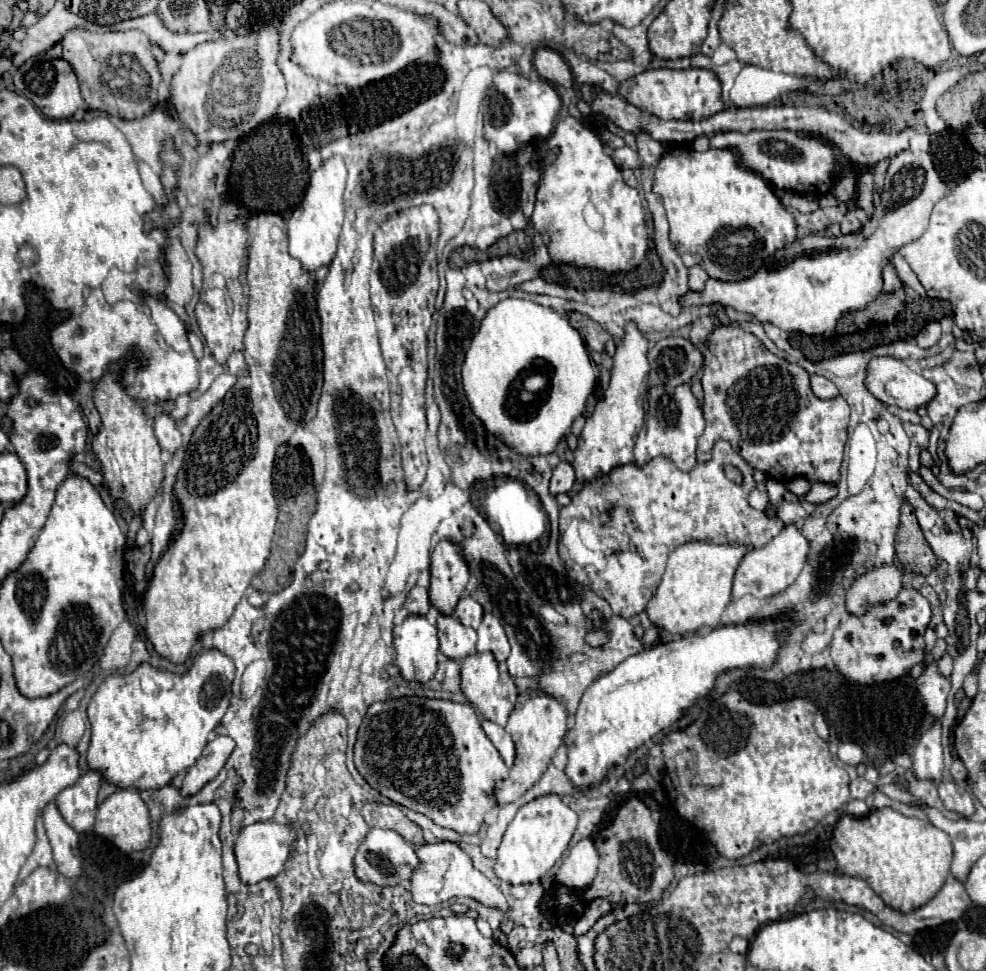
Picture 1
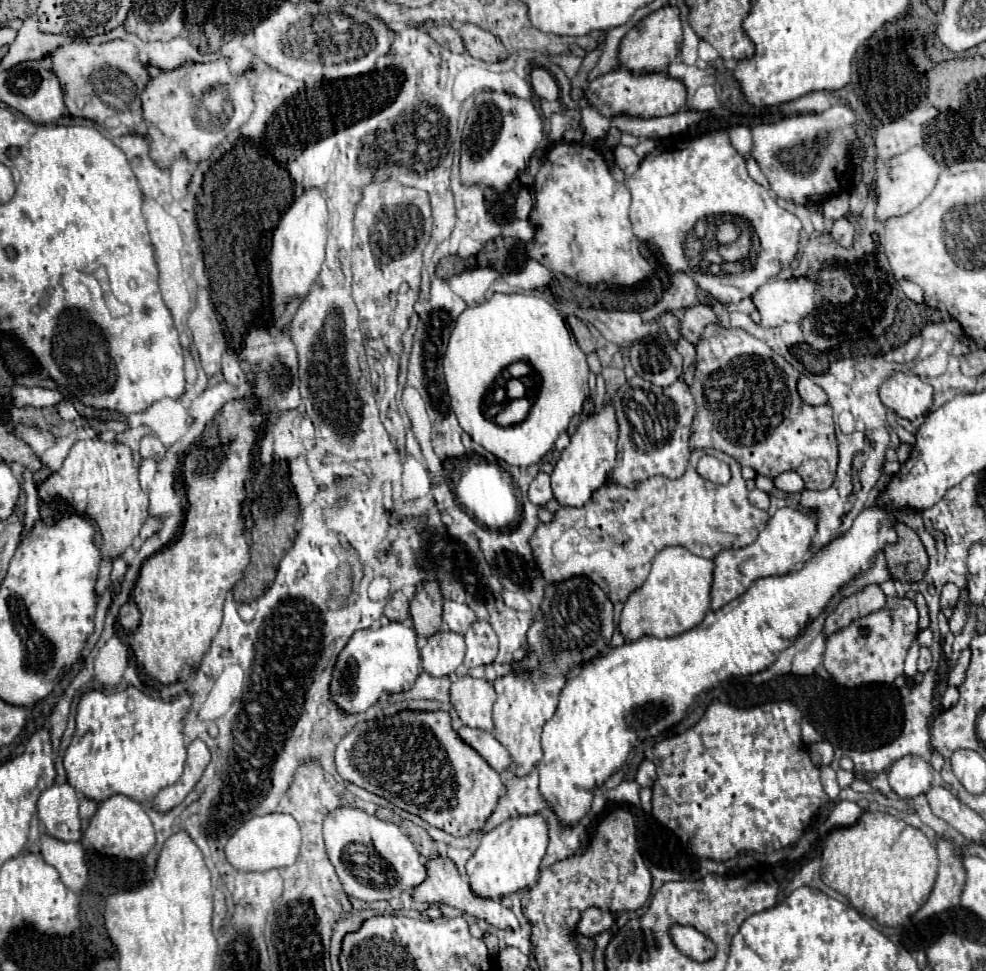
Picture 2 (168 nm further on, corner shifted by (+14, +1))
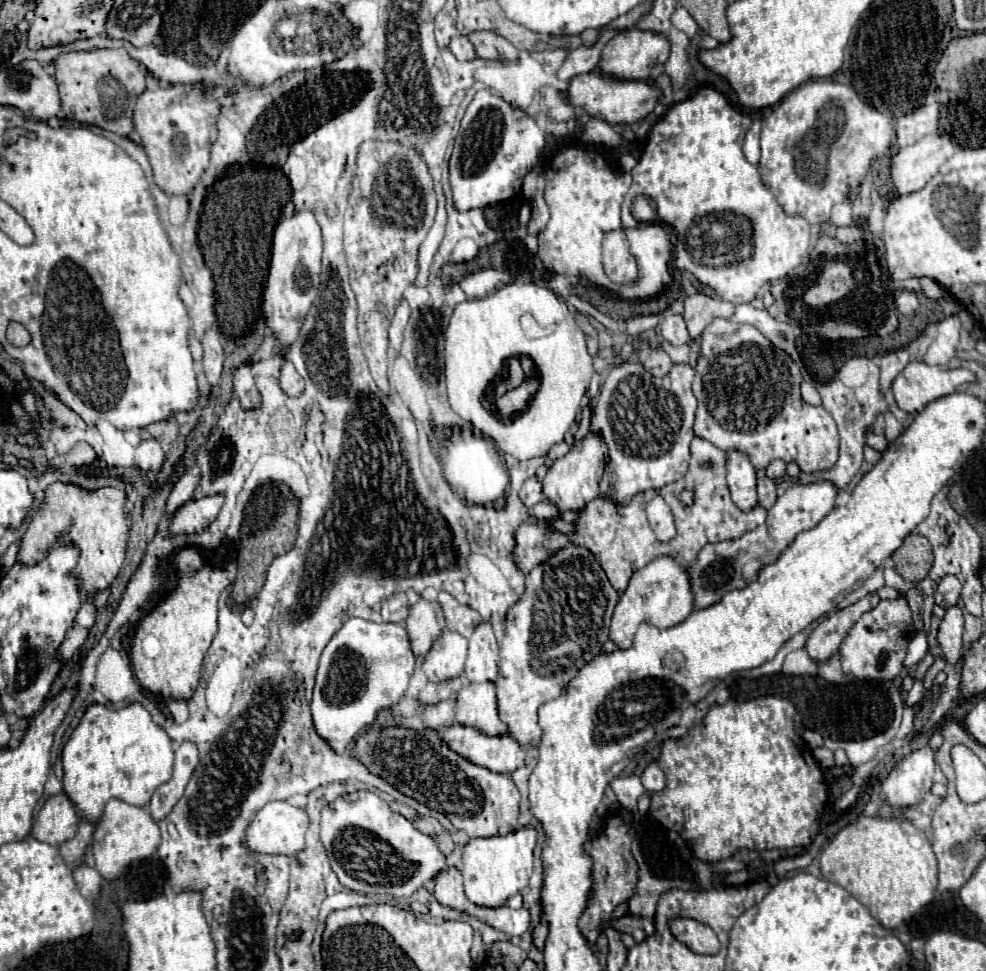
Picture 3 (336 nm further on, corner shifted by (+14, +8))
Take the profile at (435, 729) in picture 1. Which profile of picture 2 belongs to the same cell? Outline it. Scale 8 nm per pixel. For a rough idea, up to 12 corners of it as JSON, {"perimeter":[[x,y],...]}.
{"perimeter":[[446,711],[358,723],[342,779],[454,837],[506,793]]}

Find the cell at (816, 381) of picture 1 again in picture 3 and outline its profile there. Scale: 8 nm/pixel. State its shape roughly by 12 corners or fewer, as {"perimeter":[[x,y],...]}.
{"perimeter":[[802,382],[802,400],[820,406],[816,386]]}

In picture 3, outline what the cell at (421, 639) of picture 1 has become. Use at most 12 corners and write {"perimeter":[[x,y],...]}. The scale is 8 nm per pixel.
{"perimeter":[[346,620],[320,658],[316,732],[342,752],[406,694],[402,624]]}

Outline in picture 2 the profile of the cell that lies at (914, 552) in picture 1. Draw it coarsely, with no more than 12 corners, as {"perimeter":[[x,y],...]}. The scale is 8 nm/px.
{"perimeter":[[898,523],[884,549],[892,579],[916,583],[928,569],[920,537]]}

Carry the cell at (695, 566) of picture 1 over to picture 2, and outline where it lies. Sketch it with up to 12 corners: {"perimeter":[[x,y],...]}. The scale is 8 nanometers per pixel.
{"perimeter":[[666,547],[618,631],[676,637],[710,611],[714,563]]}

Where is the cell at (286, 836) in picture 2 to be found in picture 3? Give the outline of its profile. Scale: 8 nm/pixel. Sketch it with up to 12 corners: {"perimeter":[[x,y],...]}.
{"perimeter":[[268,802],[242,838],[254,854],[304,850],[308,816]]}

